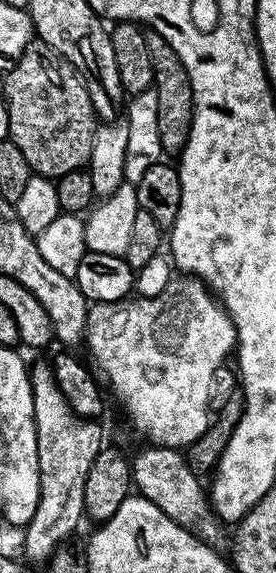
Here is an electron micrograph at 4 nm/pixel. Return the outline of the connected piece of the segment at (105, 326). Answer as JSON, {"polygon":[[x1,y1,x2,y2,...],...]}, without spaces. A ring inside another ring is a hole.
{"polygon":[[175,276,161,296,94,303,87,312,86,346,93,366,95,361,94,369,107,377,128,420,147,437,146,441,153,446,186,448,211,427,213,414,207,411,211,406,211,385,227,353,236,349,235,326,219,299,198,278]]}

